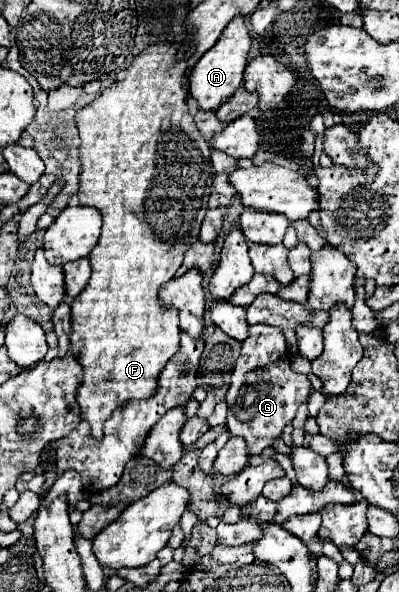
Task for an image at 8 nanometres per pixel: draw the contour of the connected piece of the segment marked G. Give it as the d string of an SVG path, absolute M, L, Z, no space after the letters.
M251 325L249 331L251 333L243 341L241 355L231 373L231 385L227 391L227 429L231 435L239 435L247 441L249 455L253 457L281 437L283 429L293 421L297 407L307 401L311 383L291 367L289 355L267 355L267 335L283 335L279 327Z

